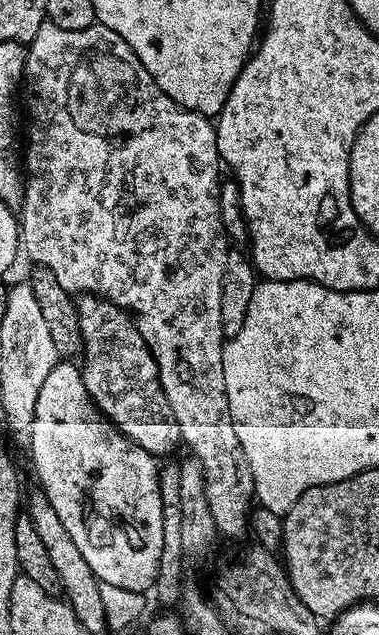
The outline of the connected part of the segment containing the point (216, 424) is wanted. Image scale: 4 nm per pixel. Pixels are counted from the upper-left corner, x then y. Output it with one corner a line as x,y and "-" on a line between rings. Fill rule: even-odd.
45,23
38,35
27,46
28,58
24,64
22,82
22,109
28,112
28,150
23,150
22,165
26,170
24,177
24,204
18,210
18,224
23,252
33,266
54,271
54,279
73,295
95,295
105,297
119,309
127,309
132,314
142,339
148,345
152,358
156,361
162,391
168,400
170,411
180,428
180,440
189,445
194,456
204,468
206,500
217,525
221,538
240,537
250,529
250,518
254,508
256,488
246,451
238,443
238,431
234,431
234,419
230,415
230,403
226,395
226,379
222,371
222,351
224,350
224,328
222,327
222,271
230,252
230,238
222,227
220,218
220,182
222,162
216,146
216,126
201,113
184,109
142,67
138,55
110,27
93,23
82,31
66,31
62,27

